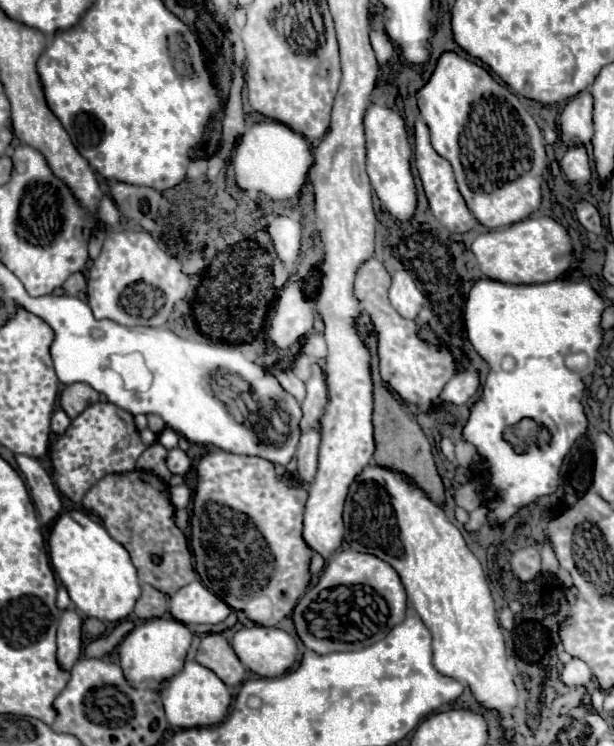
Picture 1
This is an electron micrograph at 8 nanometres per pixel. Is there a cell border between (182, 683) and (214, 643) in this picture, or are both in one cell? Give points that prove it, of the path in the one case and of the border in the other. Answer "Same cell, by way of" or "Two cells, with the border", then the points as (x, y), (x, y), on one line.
Two cells, with the border (193, 658), (200, 665), (214, 671), (232, 690)

